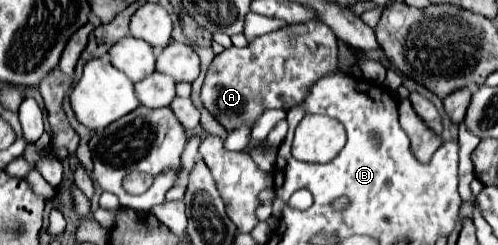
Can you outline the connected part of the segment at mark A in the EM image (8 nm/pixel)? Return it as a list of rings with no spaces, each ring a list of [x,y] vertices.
[[[318,20],[304,22],[304,24],[286,24],[280,30],[274,30],[270,34],[250,40],[248,46],[244,48],[232,46],[216,54],[202,84],[202,104],[226,128],[226,132],[234,132],[242,124],[252,128],[266,108],[290,110],[294,108],[294,104],[296,106],[304,104],[306,96],[310,94],[310,88],[330,72],[342,72],[342,68],[338,66],[336,34]]]

